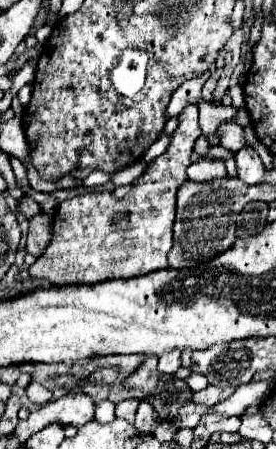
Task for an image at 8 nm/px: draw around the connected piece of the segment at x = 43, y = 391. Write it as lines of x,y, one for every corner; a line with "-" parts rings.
33,382
26,388
28,398
36,404
44,404
52,397
51,391

